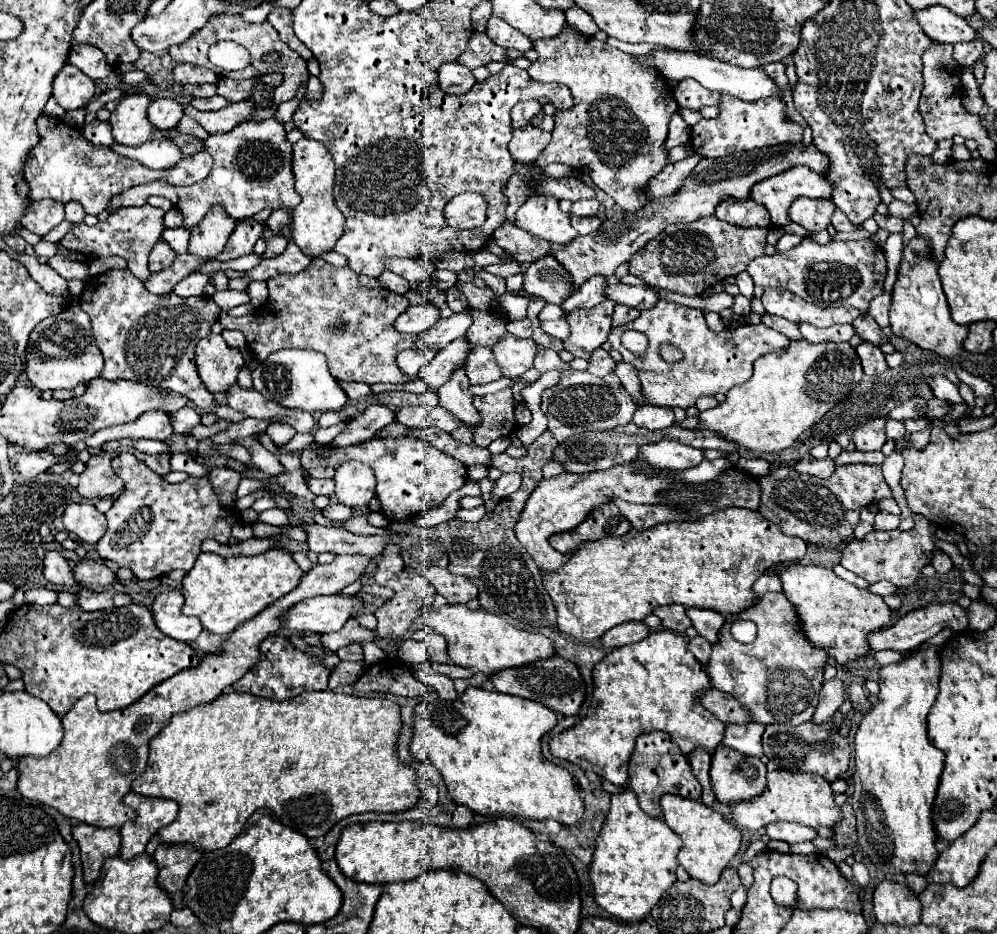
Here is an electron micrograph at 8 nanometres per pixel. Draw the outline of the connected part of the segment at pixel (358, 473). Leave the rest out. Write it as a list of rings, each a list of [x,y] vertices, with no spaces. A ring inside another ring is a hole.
[[[346,462],[338,466],[336,476],[336,500],[352,510],[366,508],[368,502],[374,498],[376,478],[372,468],[362,462]]]

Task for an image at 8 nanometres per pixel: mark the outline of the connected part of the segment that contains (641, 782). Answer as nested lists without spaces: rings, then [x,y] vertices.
[[[648,732],[638,738],[636,750],[630,760],[628,786],[638,796],[640,808],[652,818],[662,818],[660,798],[664,794],[678,794],[682,798],[692,798],[692,800],[698,800],[702,796],[702,786],[692,774],[688,758],[684,758],[676,742],[672,742],[672,738],[666,732]]]

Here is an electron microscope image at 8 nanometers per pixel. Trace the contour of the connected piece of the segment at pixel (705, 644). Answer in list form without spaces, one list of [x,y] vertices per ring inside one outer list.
[[[694,636],[690,642],[688,642],[688,650],[696,656],[696,660],[698,662],[702,662],[702,664],[706,664],[708,662],[708,658],[710,658],[710,642],[706,640],[706,638],[702,638],[702,636]]]

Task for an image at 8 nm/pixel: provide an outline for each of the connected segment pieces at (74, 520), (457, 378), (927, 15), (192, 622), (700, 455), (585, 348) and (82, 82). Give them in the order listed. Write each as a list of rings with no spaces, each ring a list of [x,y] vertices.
[[[70,504],[62,516],[64,530],[78,536],[82,544],[96,544],[106,532],[106,516],[92,504]]]
[[[466,358],[464,362],[450,374],[450,380],[446,384],[440,386],[440,390],[436,390],[440,404],[450,410],[456,418],[460,418],[462,422],[466,422],[468,426],[476,426],[476,422],[480,420],[476,408],[472,406],[472,394],[468,392],[468,376],[464,374],[464,366],[466,366]]]
[[[944,6],[918,10],[916,20],[934,42],[956,44],[956,42],[970,42],[976,38],[976,32],[972,30],[972,26]]]
[[[178,590],[164,592],[164,594],[156,596],[156,600],[152,604],[152,614],[154,614],[156,626],[162,634],[166,634],[168,638],[178,640],[178,642],[192,644],[200,636],[202,624],[198,618],[184,616],[182,604],[184,604],[184,598]]]
[[[656,442],[652,446],[642,446],[638,458],[646,460],[650,466],[666,468],[666,470],[686,470],[704,460],[704,450],[684,446],[680,442]]]
[[[604,300],[600,306],[588,310],[570,312],[566,318],[570,324],[570,336],[564,342],[564,348],[576,358],[588,360],[590,354],[608,340],[612,328],[612,312],[614,302],[610,300]]]
[[[64,64],[52,84],[52,96],[64,110],[76,110],[86,106],[94,96],[94,82],[76,66]]]

